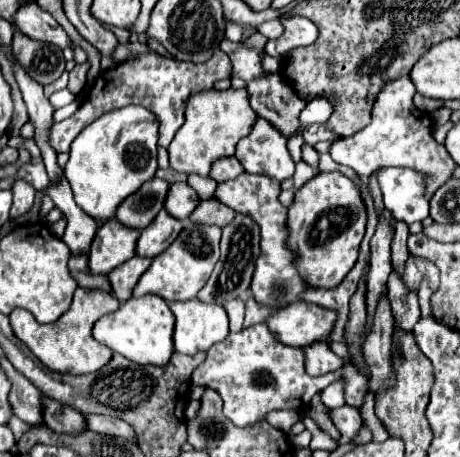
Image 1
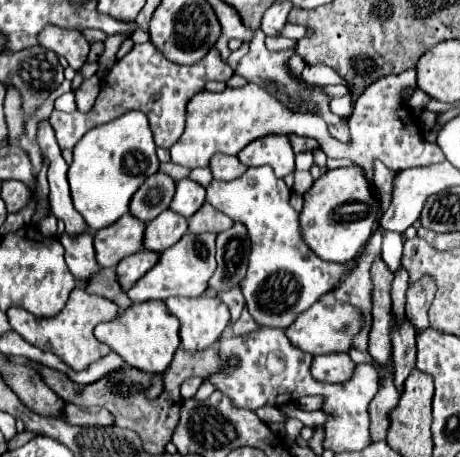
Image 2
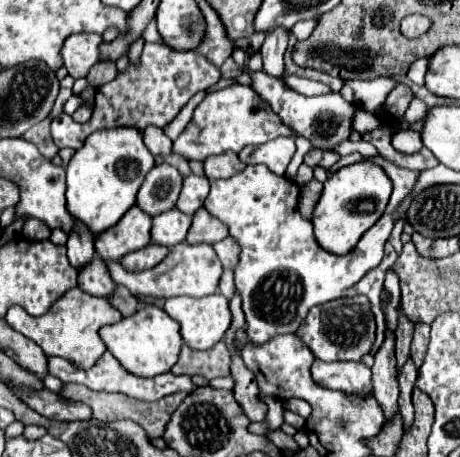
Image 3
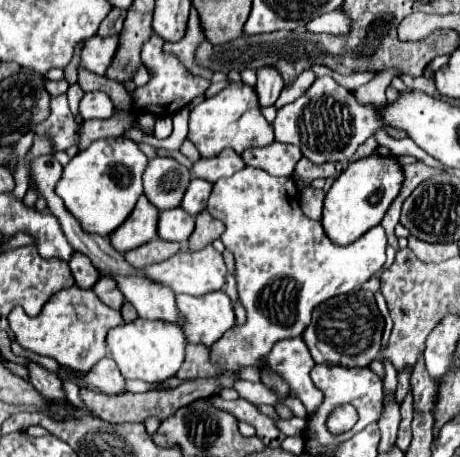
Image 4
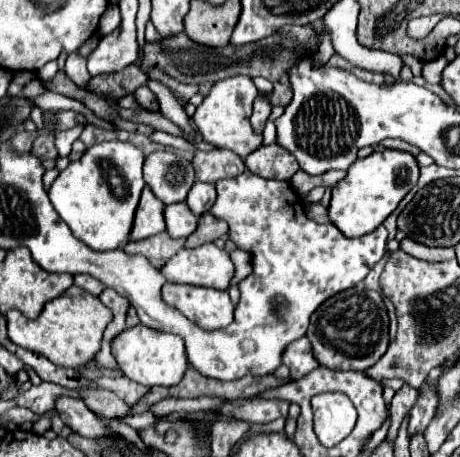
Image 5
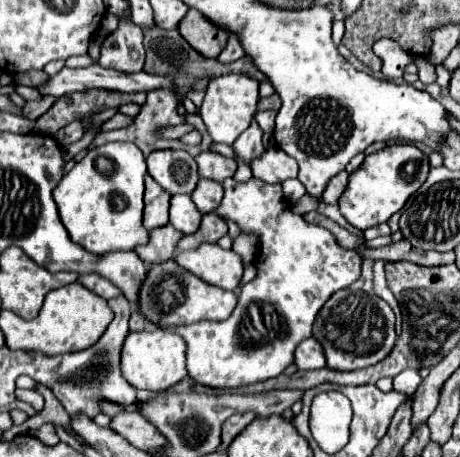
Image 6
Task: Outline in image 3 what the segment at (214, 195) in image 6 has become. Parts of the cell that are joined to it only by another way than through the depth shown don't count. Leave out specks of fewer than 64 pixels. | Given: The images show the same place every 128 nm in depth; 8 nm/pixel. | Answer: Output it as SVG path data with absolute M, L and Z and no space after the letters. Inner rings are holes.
M190 174L190 176L184 178L184 186L182 186L182 192L180 192L180 198L178 198L176 208L180 212L192 216L198 208L202 208L208 192L210 192L208 178L206 176Z

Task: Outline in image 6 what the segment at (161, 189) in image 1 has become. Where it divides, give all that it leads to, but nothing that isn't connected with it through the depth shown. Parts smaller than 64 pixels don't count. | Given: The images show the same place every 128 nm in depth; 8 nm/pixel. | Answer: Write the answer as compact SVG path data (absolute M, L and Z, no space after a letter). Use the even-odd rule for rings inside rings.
M156 150L146 158L148 174L170 194L192 194L200 176L186 150Z

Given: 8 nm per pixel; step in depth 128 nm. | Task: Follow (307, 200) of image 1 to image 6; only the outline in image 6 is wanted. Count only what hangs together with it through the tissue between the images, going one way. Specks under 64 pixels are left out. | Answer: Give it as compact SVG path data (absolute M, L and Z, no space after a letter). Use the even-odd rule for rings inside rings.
M414 144L386 146L384 150L366 156L364 164L350 174L348 188L340 198L340 212L358 230L378 226L406 204L406 200L426 182L428 172L428 156Z

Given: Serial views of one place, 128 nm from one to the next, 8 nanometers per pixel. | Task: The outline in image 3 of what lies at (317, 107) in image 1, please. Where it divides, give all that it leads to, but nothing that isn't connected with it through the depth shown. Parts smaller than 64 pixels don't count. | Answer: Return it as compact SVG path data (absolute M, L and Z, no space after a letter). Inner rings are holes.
M356 110L356 116L354 116L354 130L358 130L358 134L368 134L372 130L378 130L382 128L382 122L372 116L370 112L364 112L364 110Z

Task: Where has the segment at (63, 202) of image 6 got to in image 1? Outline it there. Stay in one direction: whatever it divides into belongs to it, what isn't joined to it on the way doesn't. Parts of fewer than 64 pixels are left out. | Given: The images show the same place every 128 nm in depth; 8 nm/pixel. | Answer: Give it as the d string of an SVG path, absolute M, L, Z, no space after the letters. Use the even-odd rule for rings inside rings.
M140 106L112 110L84 128L72 142L70 160L64 166L64 176L68 178L76 204L98 222L112 220L122 200L156 174L156 142L158 120Z

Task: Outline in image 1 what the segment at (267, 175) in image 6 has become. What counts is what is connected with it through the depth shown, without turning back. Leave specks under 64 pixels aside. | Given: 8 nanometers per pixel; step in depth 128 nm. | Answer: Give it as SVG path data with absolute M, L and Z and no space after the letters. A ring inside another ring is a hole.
M258 118L250 136L238 142L236 158L246 172L268 174L276 180L292 178L294 162L286 148L286 138L264 118Z

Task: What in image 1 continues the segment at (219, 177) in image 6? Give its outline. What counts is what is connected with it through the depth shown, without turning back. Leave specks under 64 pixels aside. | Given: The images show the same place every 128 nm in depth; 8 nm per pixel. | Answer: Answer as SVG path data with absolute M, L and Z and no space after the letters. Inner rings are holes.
M232 156L232 158L220 158L212 164L212 170L210 170L210 176L216 180L216 182L224 182L224 180L232 180L236 176L240 176L244 172L242 164Z

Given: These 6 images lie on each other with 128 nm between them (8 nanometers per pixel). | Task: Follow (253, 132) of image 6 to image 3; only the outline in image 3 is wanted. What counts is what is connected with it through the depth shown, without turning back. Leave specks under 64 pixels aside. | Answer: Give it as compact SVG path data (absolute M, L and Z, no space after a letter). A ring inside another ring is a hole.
M274 28L270 32L266 32L266 42L260 50L262 54L262 70L268 74L268 76L274 76L274 78L282 78L284 76L284 52L288 48L288 32L284 28Z

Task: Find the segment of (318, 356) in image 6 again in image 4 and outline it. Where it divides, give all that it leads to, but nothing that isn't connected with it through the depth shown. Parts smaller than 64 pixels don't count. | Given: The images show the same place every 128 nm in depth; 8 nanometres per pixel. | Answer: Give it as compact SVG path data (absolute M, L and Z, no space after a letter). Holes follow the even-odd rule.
M302 336L280 340L264 360L264 366L278 372L290 384L290 390L302 400L308 412L314 412L324 400L322 392L312 384L310 371L314 365Z

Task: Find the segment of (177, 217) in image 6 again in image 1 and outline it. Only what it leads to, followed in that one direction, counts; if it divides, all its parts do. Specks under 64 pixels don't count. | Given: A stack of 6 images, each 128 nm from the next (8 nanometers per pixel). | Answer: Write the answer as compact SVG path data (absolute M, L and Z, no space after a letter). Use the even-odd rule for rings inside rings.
M160 210L158 216L152 220L152 224L148 224L142 230L138 238L136 254L154 258L162 254L178 238L180 232L182 232L182 222L178 218L172 218L166 210Z

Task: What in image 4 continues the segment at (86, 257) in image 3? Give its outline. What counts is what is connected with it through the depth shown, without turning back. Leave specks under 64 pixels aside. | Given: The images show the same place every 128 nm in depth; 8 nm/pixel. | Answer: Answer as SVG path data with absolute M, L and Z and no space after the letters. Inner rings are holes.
M76 252L74 258L70 260L70 270L76 280L76 286L80 288L92 288L96 284L96 278L100 278L96 268L92 268L92 262L80 252Z

